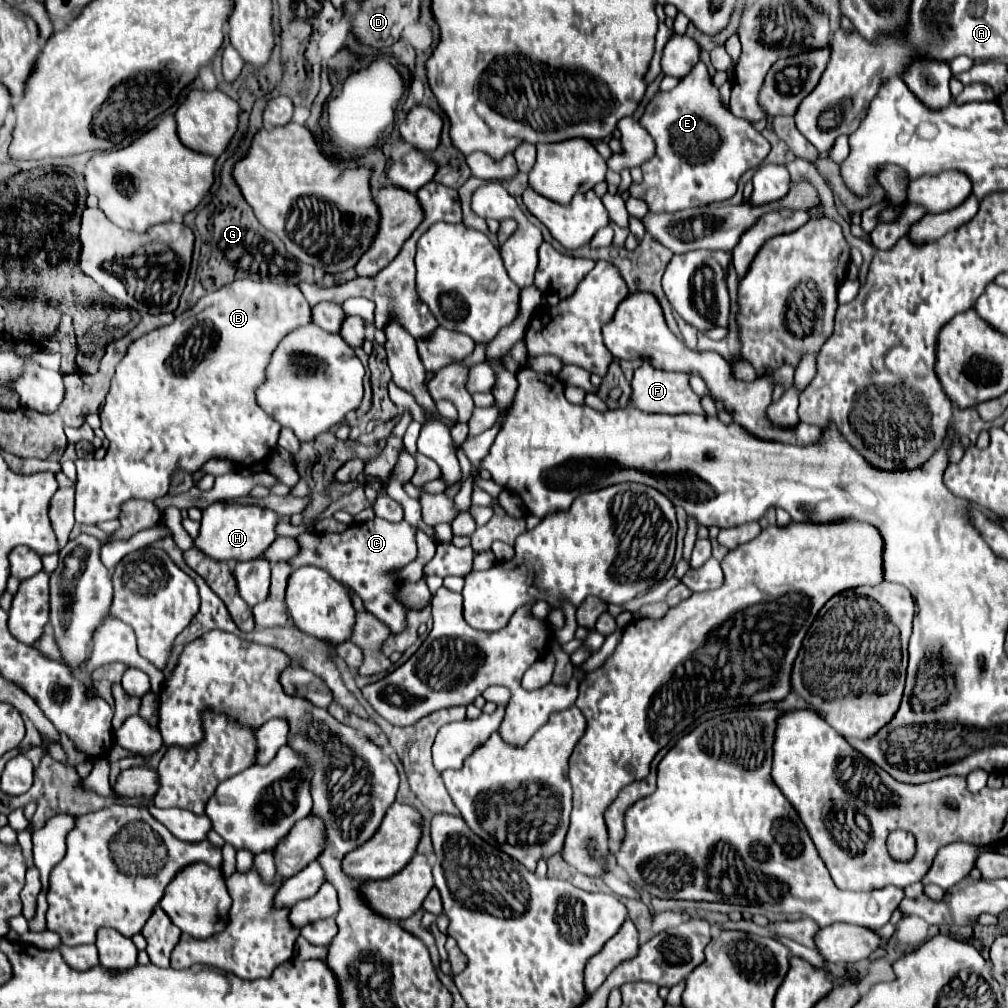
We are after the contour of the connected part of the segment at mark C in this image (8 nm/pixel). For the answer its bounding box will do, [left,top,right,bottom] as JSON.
[290,519,416,633]

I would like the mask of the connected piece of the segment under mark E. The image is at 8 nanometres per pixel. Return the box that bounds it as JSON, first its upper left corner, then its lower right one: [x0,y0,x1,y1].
[630,63,770,213]

